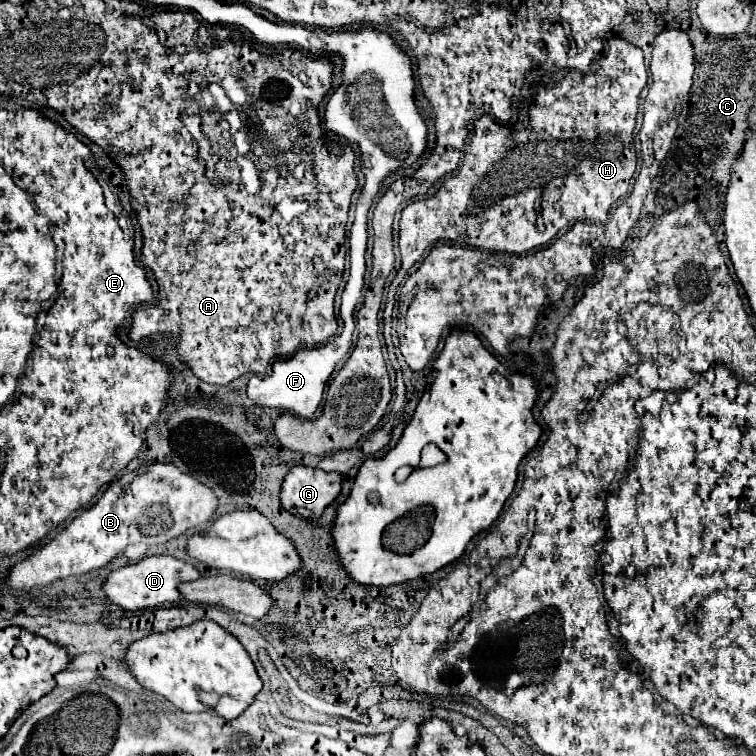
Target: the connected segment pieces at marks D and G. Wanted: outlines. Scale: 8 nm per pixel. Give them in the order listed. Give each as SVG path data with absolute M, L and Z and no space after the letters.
M150 556L140 560L138 564L124 566L112 574L108 574L104 582L104 592L110 602L122 606L124 610L142 610L142 608L158 608L158 602L178 602L182 598L178 584L198 580L202 574L196 566L178 560L174 556Z
M290 468L280 492L284 508L308 520L318 520L324 510L338 498L344 476L340 472L324 472L320 468Z

